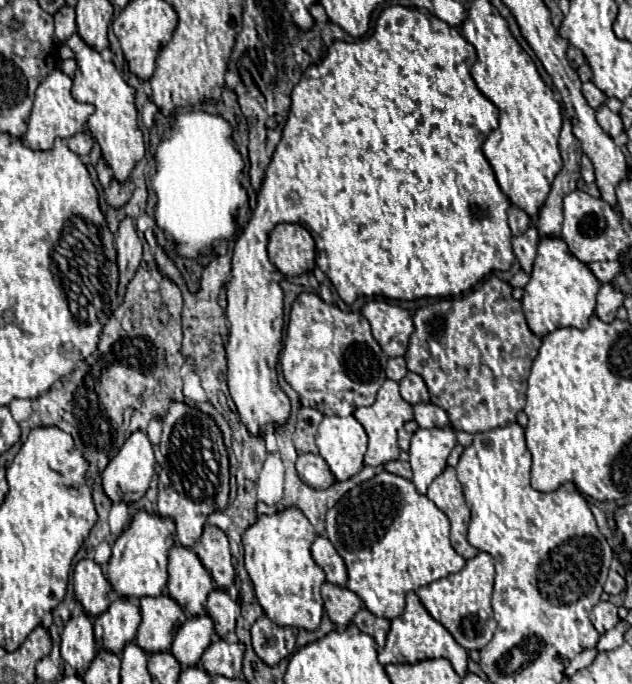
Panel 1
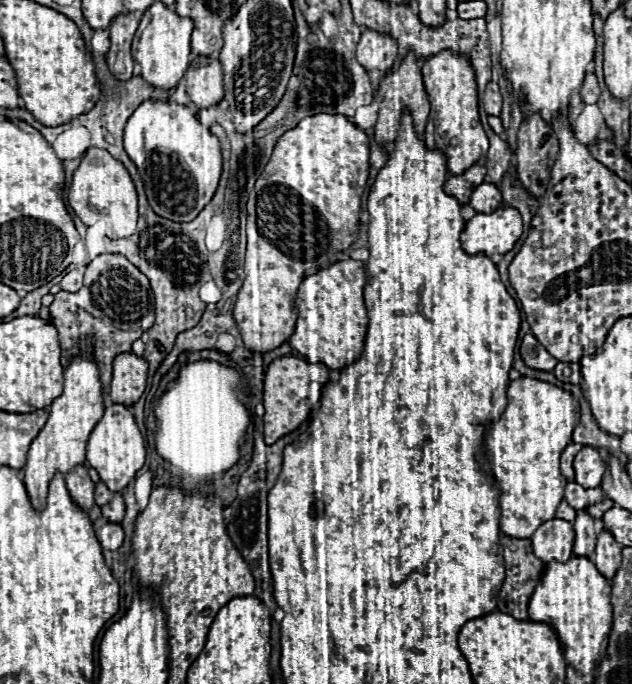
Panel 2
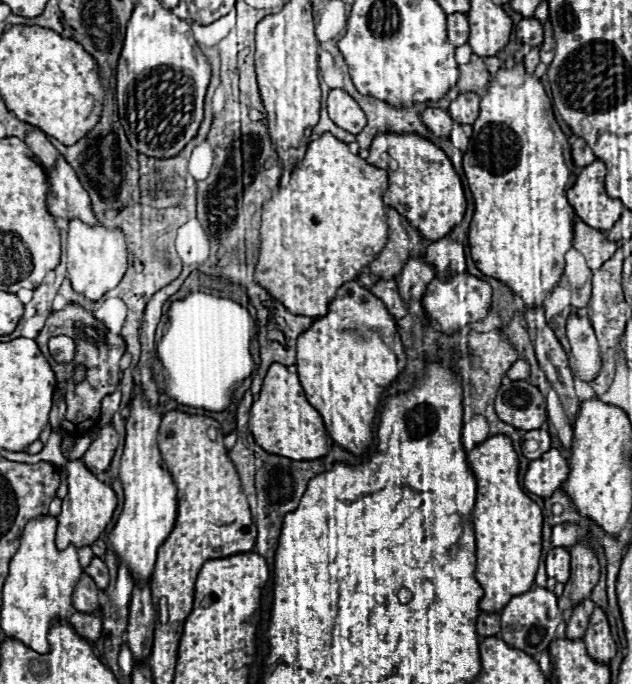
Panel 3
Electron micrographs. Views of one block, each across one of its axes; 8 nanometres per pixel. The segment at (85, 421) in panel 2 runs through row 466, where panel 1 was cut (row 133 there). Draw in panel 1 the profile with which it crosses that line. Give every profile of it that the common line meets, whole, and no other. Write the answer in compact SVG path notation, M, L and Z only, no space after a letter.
M54 70L48 74L40 86L36 88L34 96L34 106L28 118L28 130L26 130L26 146L32 150L50 150L54 146L56 138L70 138L76 132L84 130L84 124L88 116L94 112L92 104L80 104L72 98L70 94L72 88L72 78L68 78L62 70Z

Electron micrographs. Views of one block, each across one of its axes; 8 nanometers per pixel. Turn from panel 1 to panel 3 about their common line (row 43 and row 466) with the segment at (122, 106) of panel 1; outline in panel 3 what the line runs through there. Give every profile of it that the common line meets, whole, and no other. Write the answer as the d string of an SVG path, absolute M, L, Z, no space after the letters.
M74 460L66 464L68 468L68 496L62 502L62 512L58 514L58 534L56 534L56 546L58 550L68 548L70 544L76 548L92 546L100 534L106 530L108 522L112 520L112 514L116 510L116 494L114 490L100 482L82 460Z

